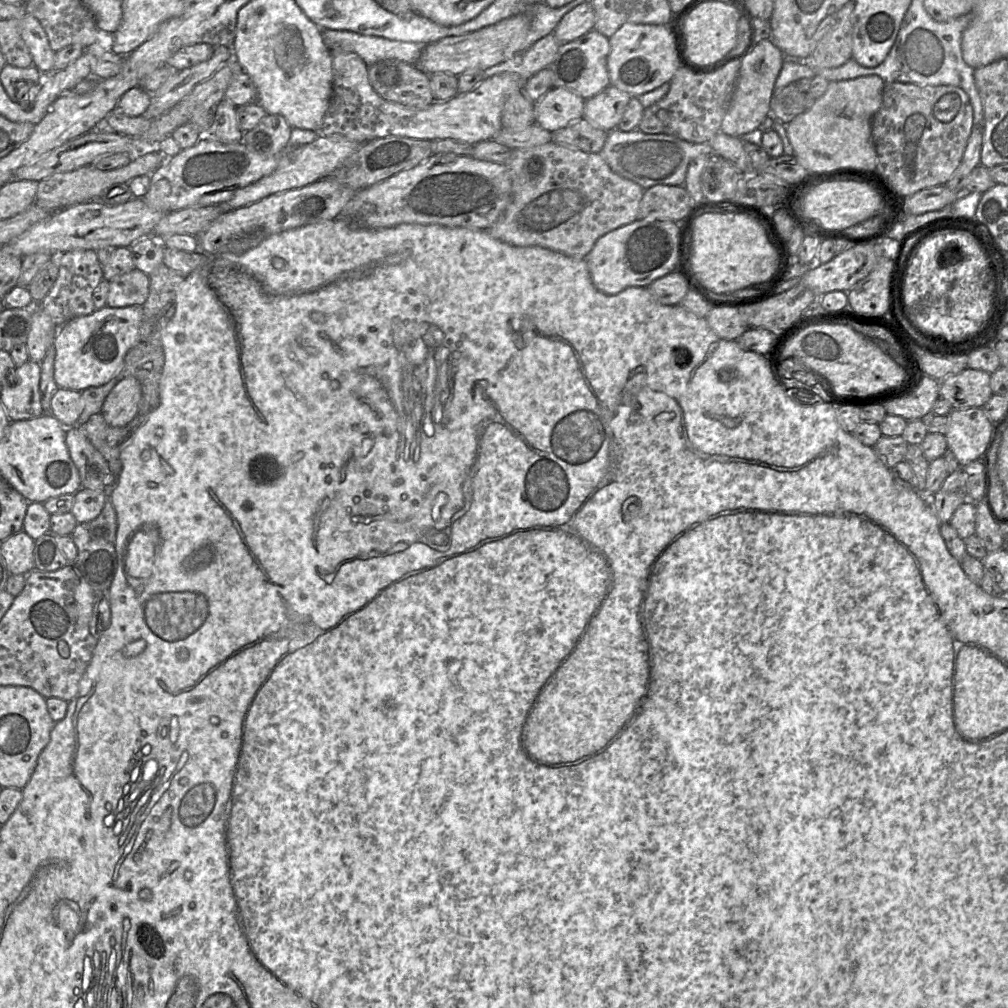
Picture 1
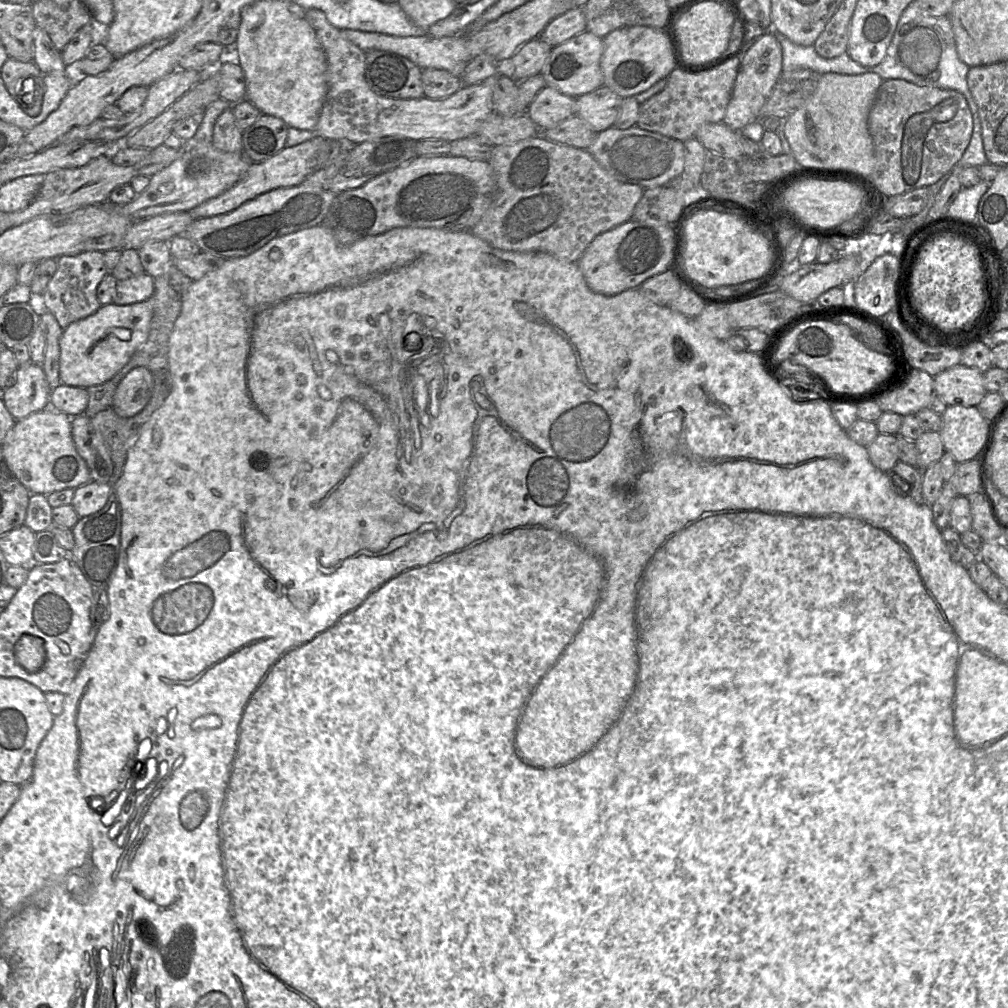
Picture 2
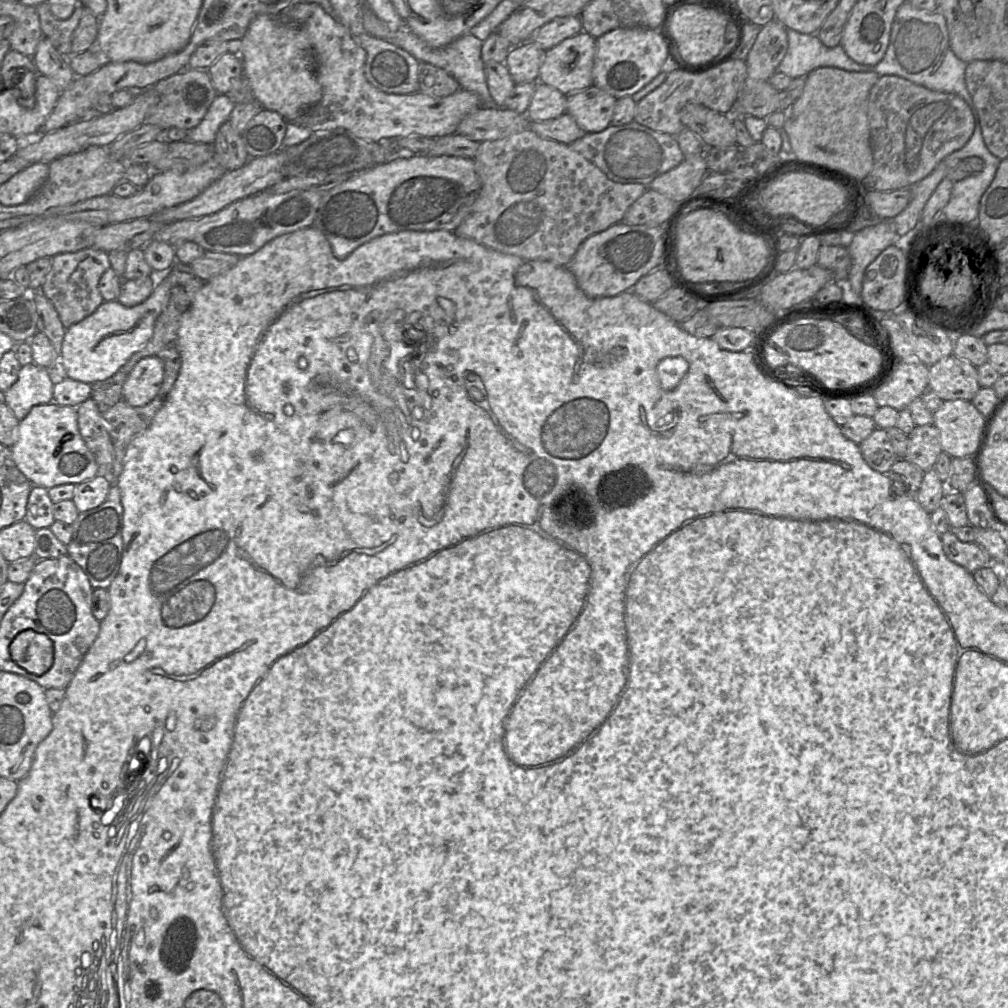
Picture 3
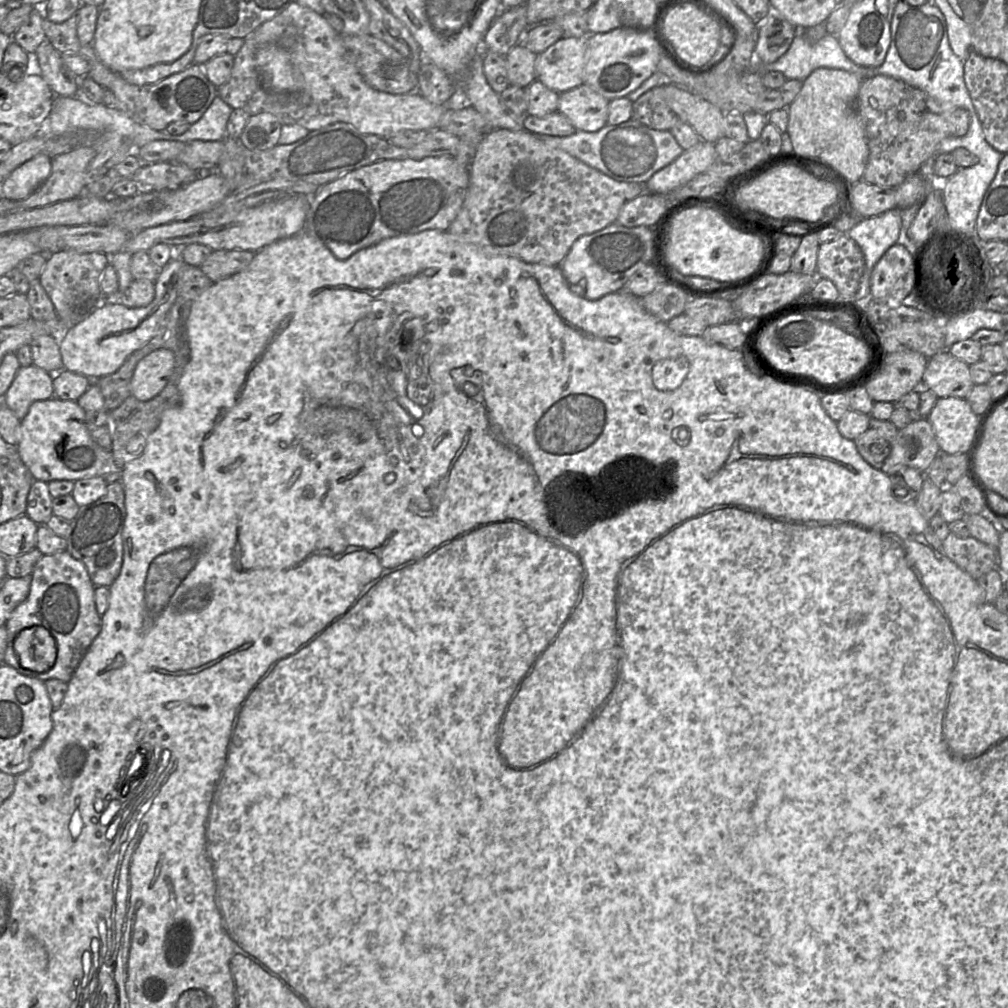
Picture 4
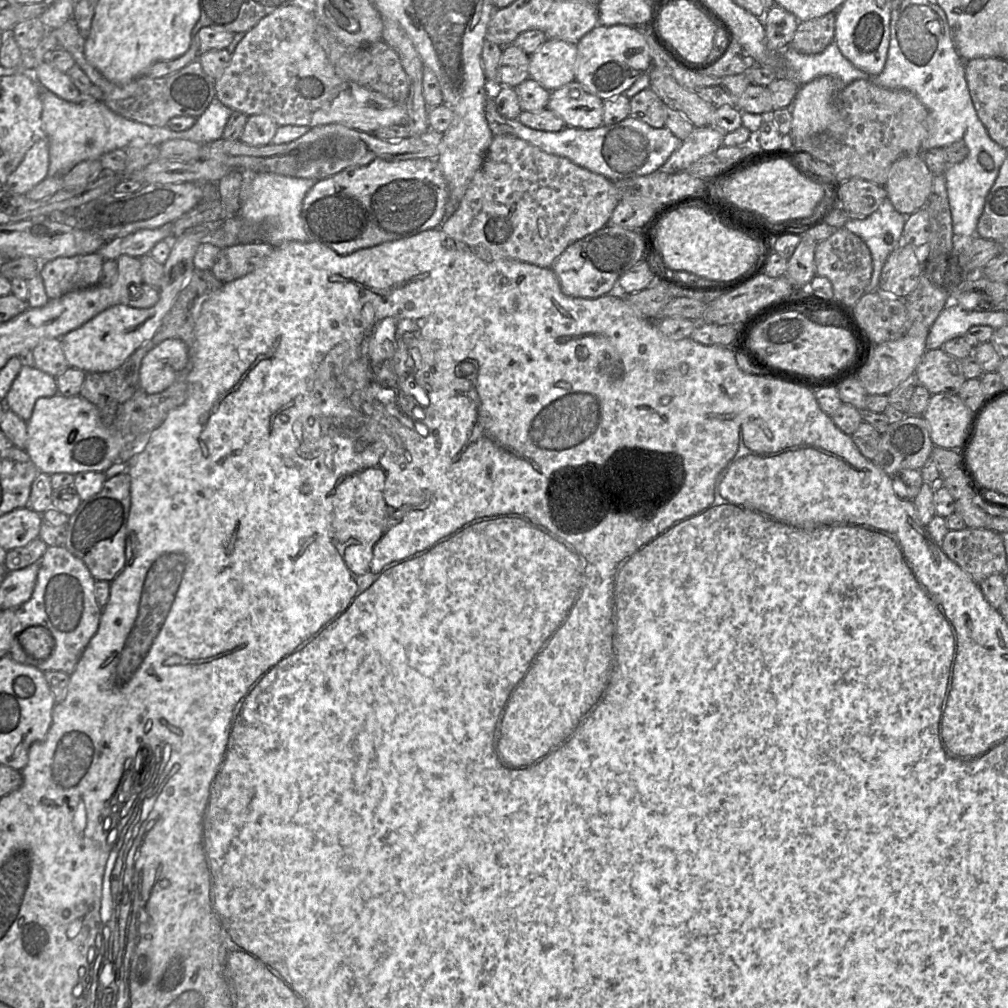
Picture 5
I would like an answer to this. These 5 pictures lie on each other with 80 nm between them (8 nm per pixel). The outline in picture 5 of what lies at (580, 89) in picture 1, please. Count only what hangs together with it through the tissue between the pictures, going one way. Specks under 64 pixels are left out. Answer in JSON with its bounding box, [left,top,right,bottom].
[529,39,577,92]

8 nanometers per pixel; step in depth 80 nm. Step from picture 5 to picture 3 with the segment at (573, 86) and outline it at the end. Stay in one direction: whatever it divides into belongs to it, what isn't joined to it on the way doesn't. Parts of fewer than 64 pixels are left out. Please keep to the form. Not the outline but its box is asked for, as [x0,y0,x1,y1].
[567,85,617,133]

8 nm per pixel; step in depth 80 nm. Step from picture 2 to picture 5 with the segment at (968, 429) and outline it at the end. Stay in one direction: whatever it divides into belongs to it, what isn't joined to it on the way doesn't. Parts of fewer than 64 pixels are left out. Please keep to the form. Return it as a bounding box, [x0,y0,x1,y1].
[923,394,971,450]

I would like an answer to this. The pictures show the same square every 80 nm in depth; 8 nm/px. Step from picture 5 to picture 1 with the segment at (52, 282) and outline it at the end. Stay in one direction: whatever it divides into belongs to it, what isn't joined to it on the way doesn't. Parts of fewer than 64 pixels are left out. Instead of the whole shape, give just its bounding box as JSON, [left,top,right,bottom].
[39,250,104,328]

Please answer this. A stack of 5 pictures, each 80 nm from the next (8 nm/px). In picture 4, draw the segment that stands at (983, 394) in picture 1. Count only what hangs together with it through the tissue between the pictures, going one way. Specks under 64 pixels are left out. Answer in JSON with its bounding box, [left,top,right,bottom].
[922,350,973,398]

